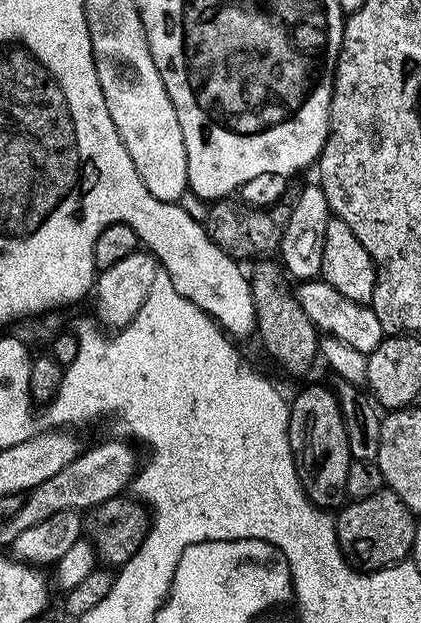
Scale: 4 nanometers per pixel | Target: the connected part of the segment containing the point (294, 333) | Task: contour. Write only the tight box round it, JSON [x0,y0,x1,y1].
[249,261,321,375]

